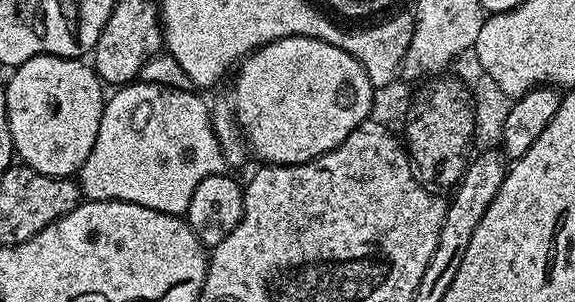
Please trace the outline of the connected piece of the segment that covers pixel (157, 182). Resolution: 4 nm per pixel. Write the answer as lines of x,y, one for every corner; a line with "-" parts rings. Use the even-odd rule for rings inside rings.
140,79
110,92
99,119
95,147
91,147
91,155
87,155
79,174
82,194
90,201
126,201
139,207
151,207
151,211
183,215
189,209
195,187
199,187
207,175
227,169
212,127
210,106
195,94
188,89
172,89

